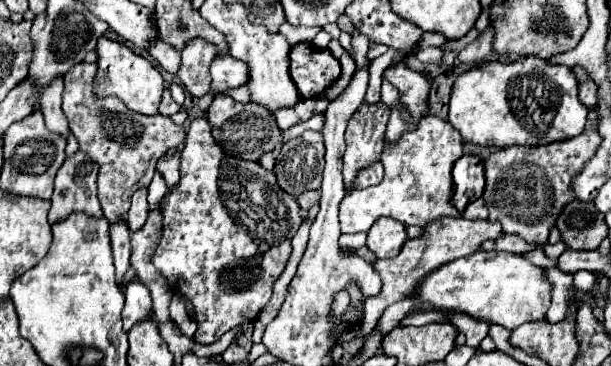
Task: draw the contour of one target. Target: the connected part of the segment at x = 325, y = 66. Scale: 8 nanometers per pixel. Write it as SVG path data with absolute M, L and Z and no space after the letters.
M299 43L291 49L289 75L303 99L321 97L341 73L339 61L327 49L315 49L311 43Z

